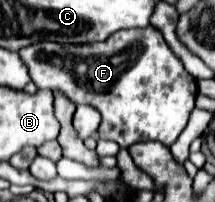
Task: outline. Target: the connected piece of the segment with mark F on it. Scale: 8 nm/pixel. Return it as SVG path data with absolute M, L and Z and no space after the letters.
M129 28L119 30L111 34L103 42L95 44L81 44L75 46L75 56L67 56L67 50L63 44L55 42L39 42L23 48L19 52L23 64L29 70L31 80L39 90L59 90L63 92L73 104L87 104L99 110L101 114L101 126L99 126L99 138L113 140L121 148L129 148L135 142L145 140L157 140L165 146L171 146L183 128L189 122L189 114L195 108L195 96L197 96L197 82L193 76L183 68L183 62L173 54L173 50L163 40L161 32L157 28Z

